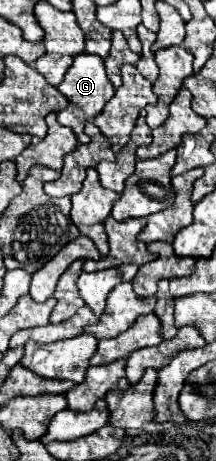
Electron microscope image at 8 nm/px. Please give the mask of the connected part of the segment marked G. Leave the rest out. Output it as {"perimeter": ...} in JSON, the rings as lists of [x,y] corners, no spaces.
{"perimeter":[[[79,54],[59,84],[59,92],[71,106],[79,108],[85,118],[95,118],[103,112],[103,106],[115,94],[115,88],[105,74],[103,58]]]}

